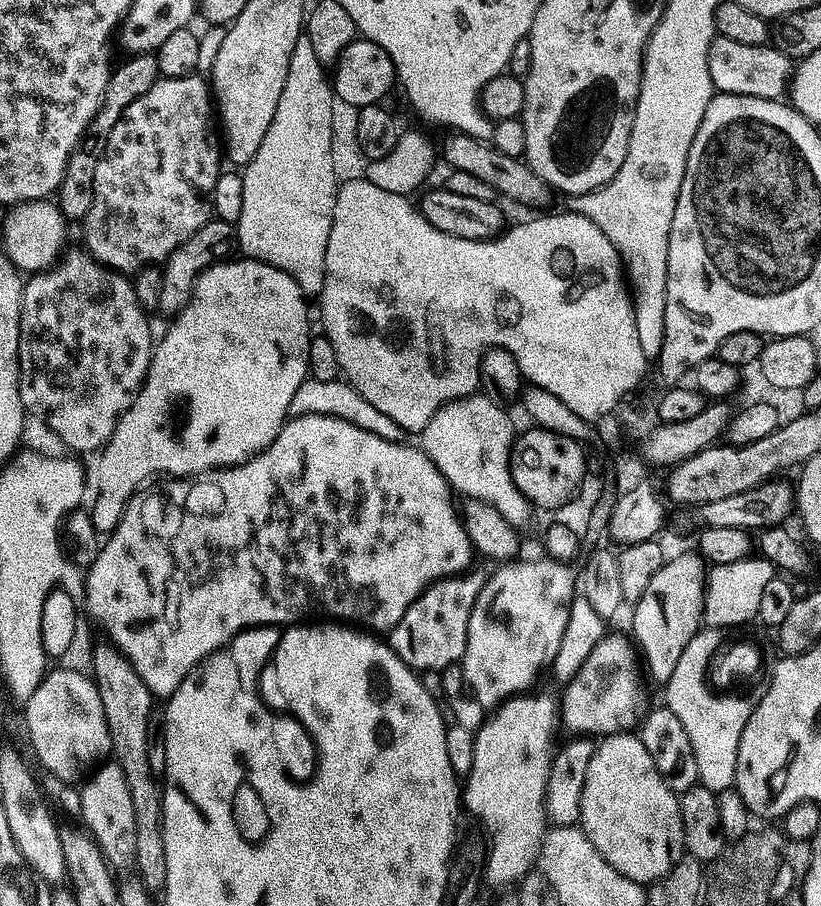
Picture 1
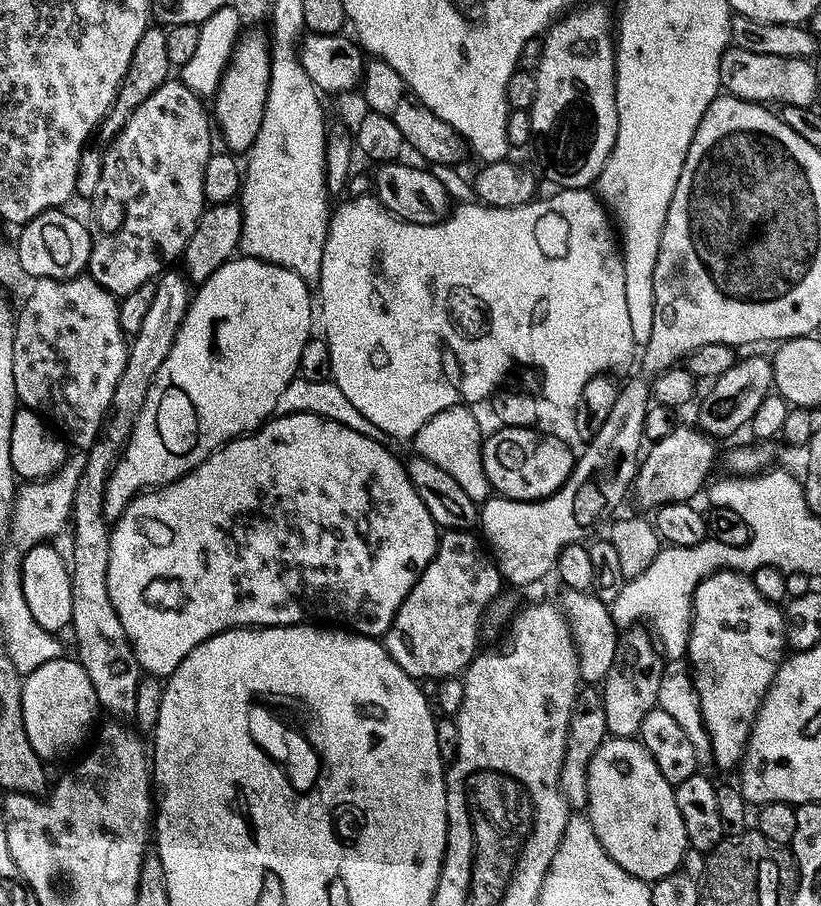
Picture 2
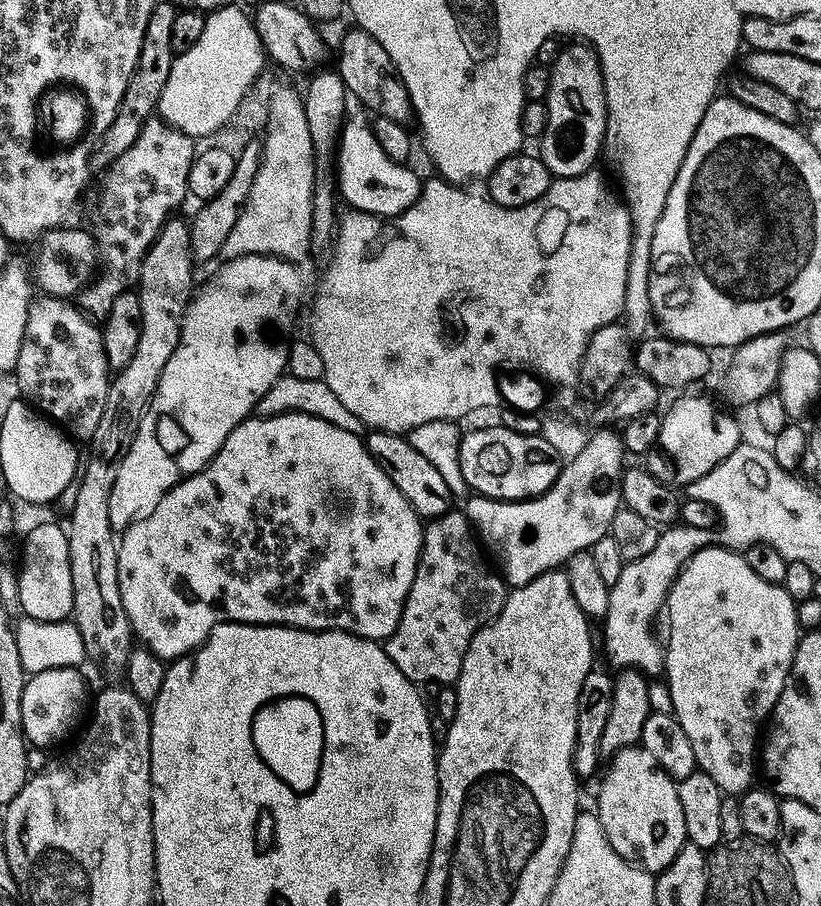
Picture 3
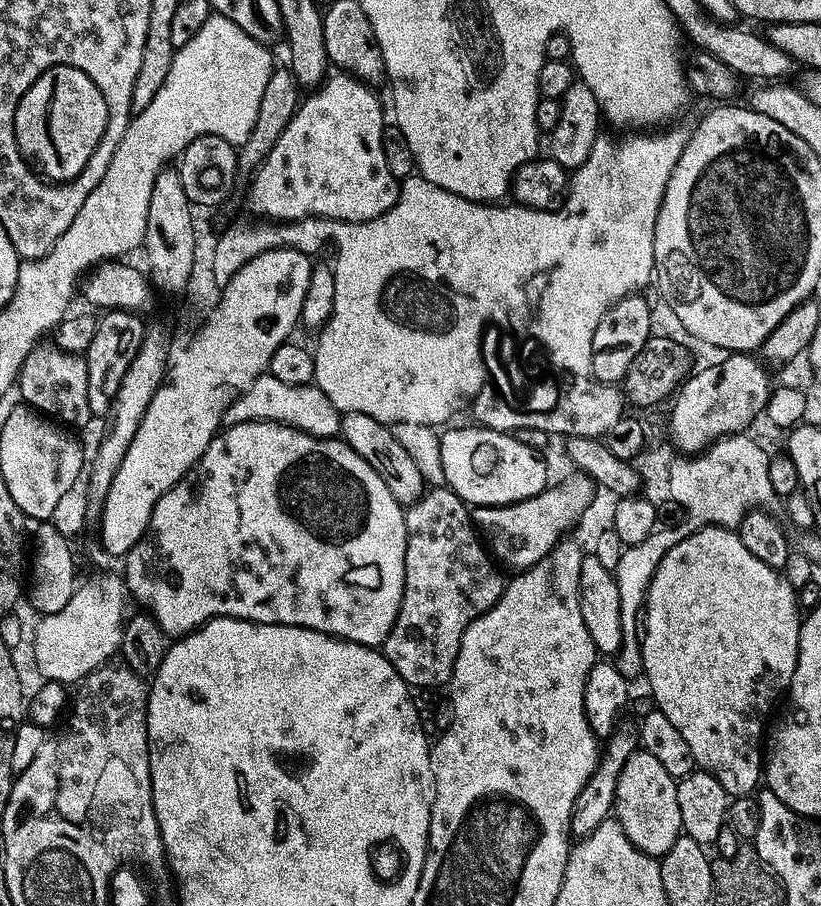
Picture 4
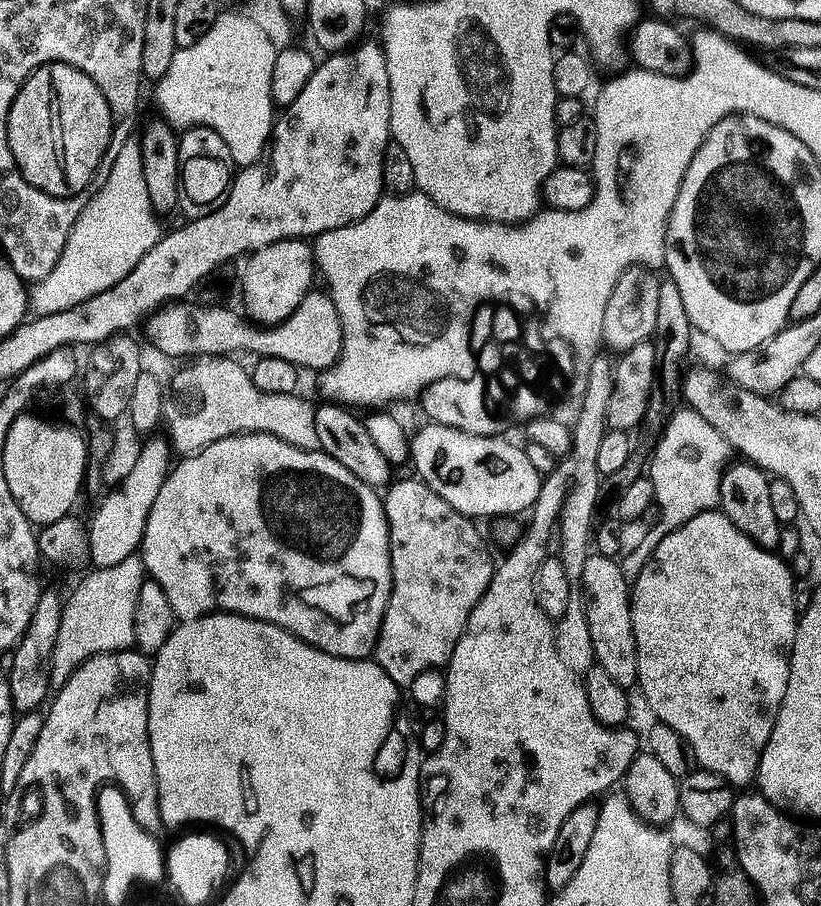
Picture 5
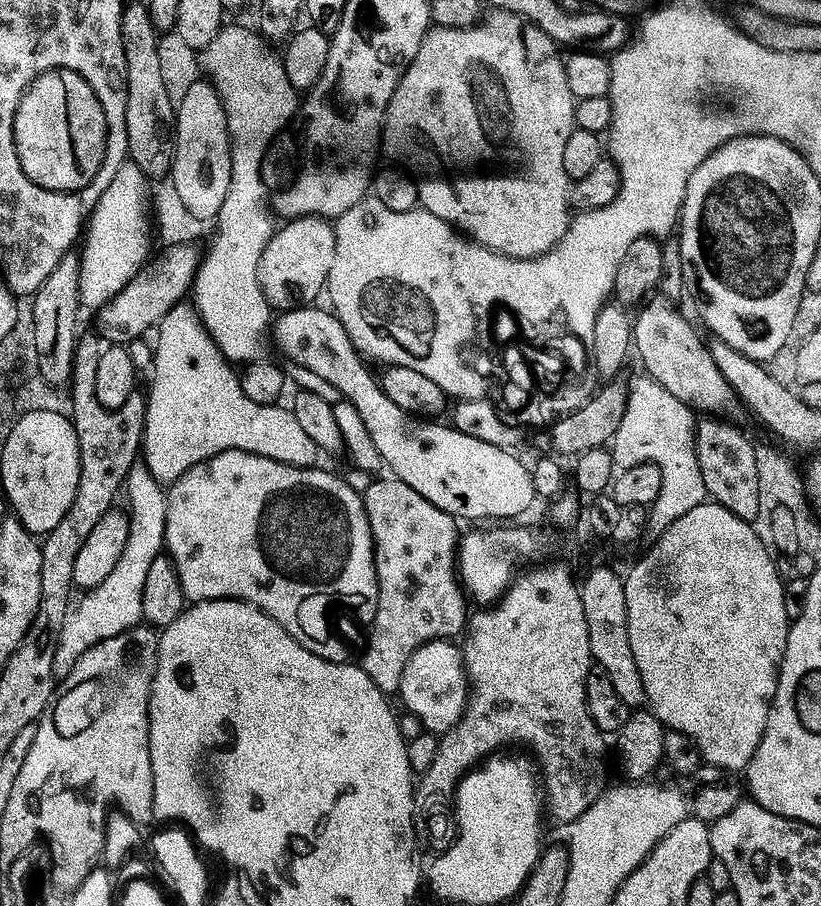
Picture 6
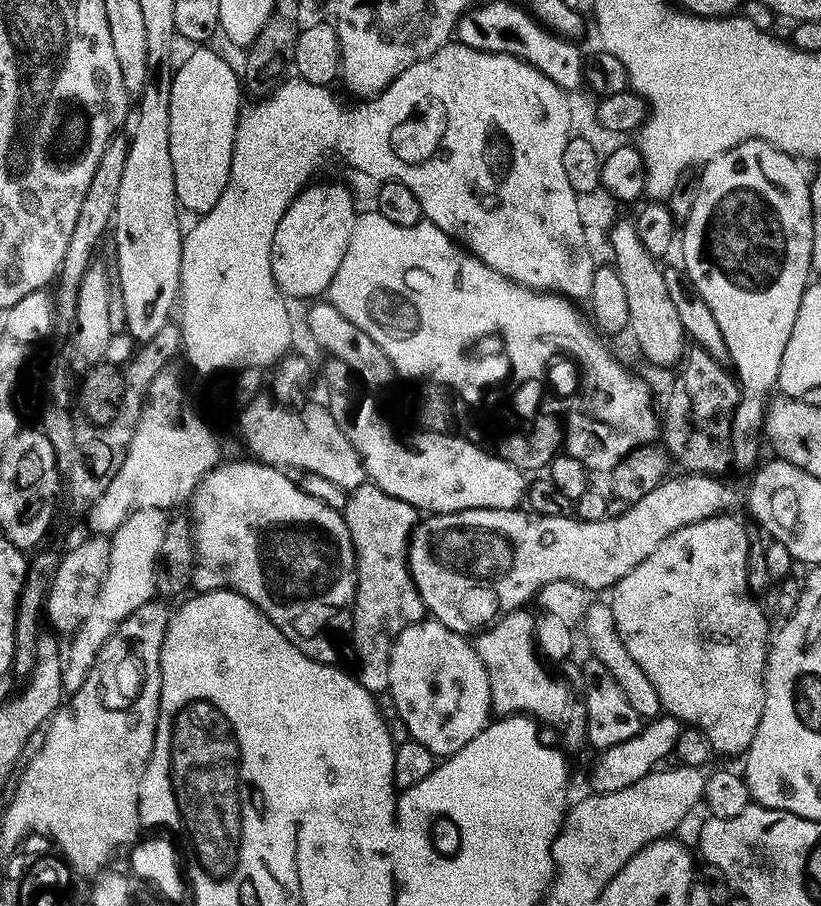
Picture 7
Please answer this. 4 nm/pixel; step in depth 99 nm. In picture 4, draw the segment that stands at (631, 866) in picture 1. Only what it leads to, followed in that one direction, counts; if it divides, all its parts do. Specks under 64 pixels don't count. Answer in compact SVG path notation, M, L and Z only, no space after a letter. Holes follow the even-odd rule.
M638 750L630 762L626 762L626 770L618 782L614 816L624 827L630 842L634 842L636 849L647 856L663 858L667 852L674 850L674 842L678 842L684 831L677 783L673 776L666 774L666 766L662 766L654 754Z

